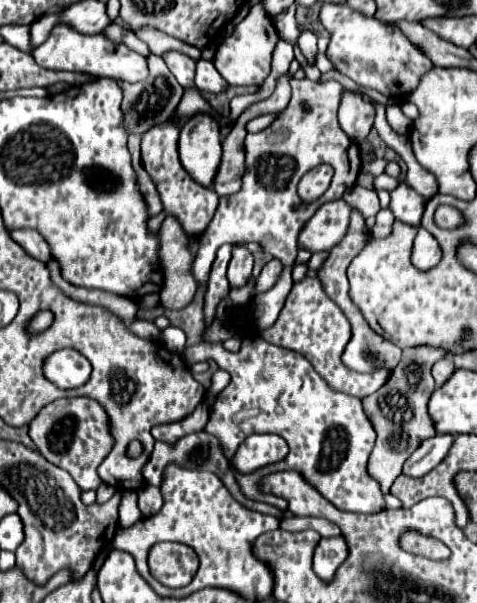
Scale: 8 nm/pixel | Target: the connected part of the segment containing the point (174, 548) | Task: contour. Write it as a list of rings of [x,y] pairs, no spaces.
[[[156,543],[148,553],[150,573],[166,587],[184,587],[198,569],[194,549],[182,543]]]

